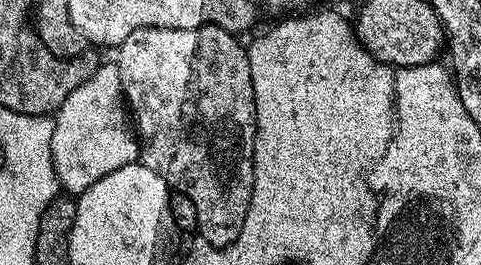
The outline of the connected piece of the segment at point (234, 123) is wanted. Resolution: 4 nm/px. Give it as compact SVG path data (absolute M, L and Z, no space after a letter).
M143 27L134 29L126 41L122 41L118 48L120 56L114 59L127 106L134 116L134 127L138 132L138 138L142 144L139 162L144 163L158 177L168 182L169 188L178 194L185 194L194 201L195 212L198 215L199 238L210 241L212 247L229 247L236 240L238 233L242 233L242 221L246 221L246 213L250 209L250 197L254 185L254 165L252 154L254 153L254 140L256 139L256 102L254 101L254 85L250 77L250 61L245 44L239 43L237 36L231 31L221 27L199 27L198 29L158 29L157 27Z

